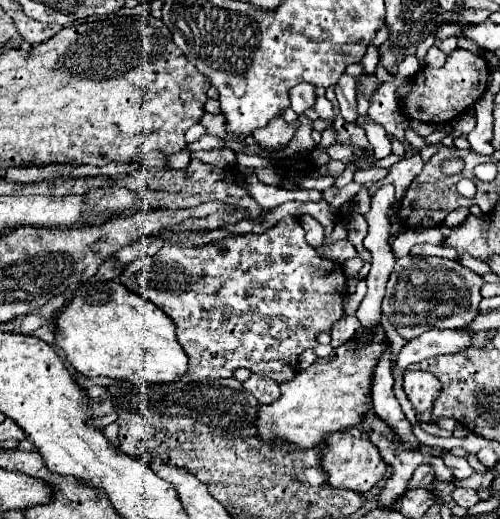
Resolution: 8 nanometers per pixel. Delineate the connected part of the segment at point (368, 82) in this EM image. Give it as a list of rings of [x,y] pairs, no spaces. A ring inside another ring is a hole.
[[[375,74],[369,76],[359,76],[359,86],[357,86],[357,94],[365,96],[367,100],[371,98],[373,92],[377,92],[377,88],[381,86],[381,82],[375,78]]]

